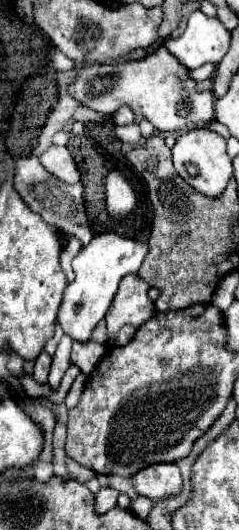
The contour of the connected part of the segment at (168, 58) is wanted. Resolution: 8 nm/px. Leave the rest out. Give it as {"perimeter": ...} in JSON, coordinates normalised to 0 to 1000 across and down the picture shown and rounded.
{"perimeter":[[[674,81],[632,104],[573,115],[431,119],[364,130],[331,130],[322,153],[297,157],[289,175],[356,202],[464,217],[506,198],[540,198],[573,221],[607,221],[665,247],[749,247],[782,240],[866,240],[900,232],[900,183],[883,172],[833,172],[824,153],[791,145],[791,130],[707,100]]]}

